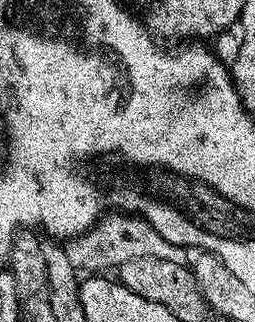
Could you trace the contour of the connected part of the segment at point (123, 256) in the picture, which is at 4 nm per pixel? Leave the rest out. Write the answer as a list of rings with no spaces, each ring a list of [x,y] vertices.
[[[122,211],[104,216],[96,222],[94,228],[68,240],[65,248],[69,255],[69,263],[73,263],[77,271],[87,275],[103,275],[108,271],[118,270],[121,263],[134,257],[164,259],[182,265],[187,265],[189,261],[189,253],[184,246],[169,243],[148,221]]]

